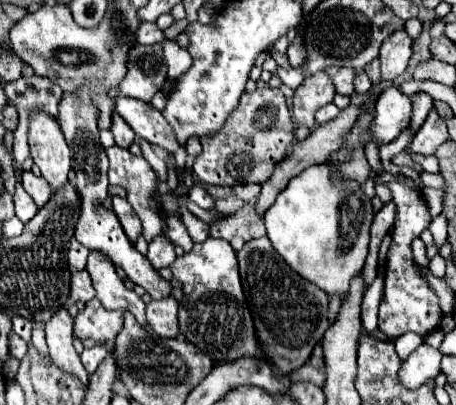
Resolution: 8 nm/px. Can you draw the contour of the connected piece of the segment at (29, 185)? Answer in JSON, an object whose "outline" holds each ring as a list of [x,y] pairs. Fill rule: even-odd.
{"outline":[[[23,173],[23,187],[33,197],[37,207],[43,207],[47,199],[51,197],[51,187],[43,177],[37,177],[33,173]]]}

